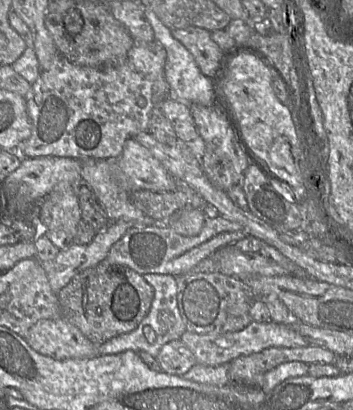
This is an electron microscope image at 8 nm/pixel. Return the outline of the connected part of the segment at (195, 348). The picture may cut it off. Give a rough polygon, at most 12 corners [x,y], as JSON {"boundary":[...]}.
{"boundary":[[252,321],[241,331],[180,341],[197,364],[215,367],[270,347],[308,346],[286,323]]}

